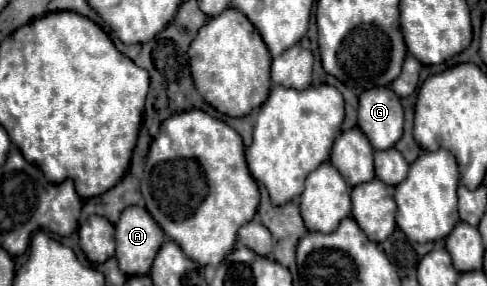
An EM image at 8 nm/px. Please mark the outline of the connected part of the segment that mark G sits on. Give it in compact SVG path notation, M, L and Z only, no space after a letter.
M375 87L359 97L359 129L377 151L389 149L403 135L403 107L389 87Z

